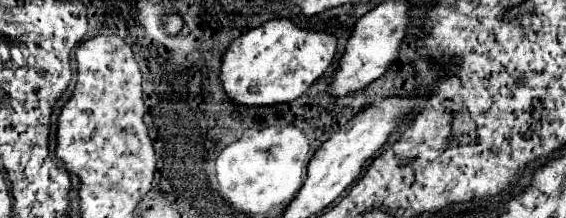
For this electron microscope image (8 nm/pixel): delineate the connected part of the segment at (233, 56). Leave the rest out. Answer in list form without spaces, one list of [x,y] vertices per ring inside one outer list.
[[[277,18],[235,38],[221,58],[221,86],[237,106],[275,106],[299,98],[333,62],[337,38],[325,32],[307,32],[291,20]]]

